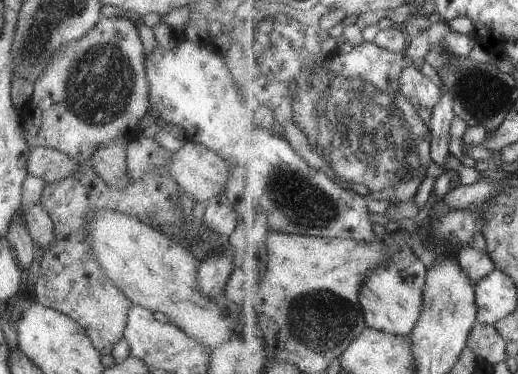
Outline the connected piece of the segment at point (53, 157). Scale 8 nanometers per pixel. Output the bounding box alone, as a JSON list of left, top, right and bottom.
[26,147,79,182]

